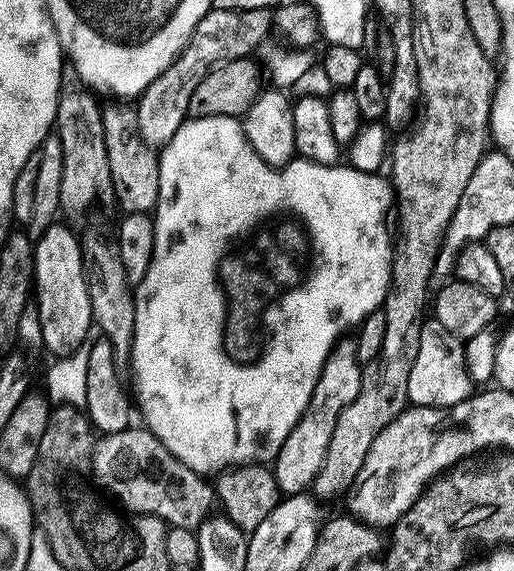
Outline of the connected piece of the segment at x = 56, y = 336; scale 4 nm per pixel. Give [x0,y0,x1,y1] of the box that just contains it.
[33,224,93,355]

